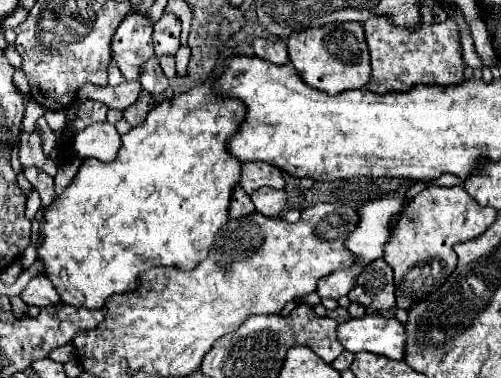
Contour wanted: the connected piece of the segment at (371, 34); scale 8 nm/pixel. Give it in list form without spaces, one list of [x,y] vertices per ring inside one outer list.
[[[372,16],[364,22],[364,32],[372,64],[372,78],[366,84],[370,92],[388,94],[406,92],[416,84],[452,86],[462,82],[466,64],[462,60],[460,28],[454,18],[440,24],[420,22],[416,28],[404,28],[394,24],[388,16]]]

